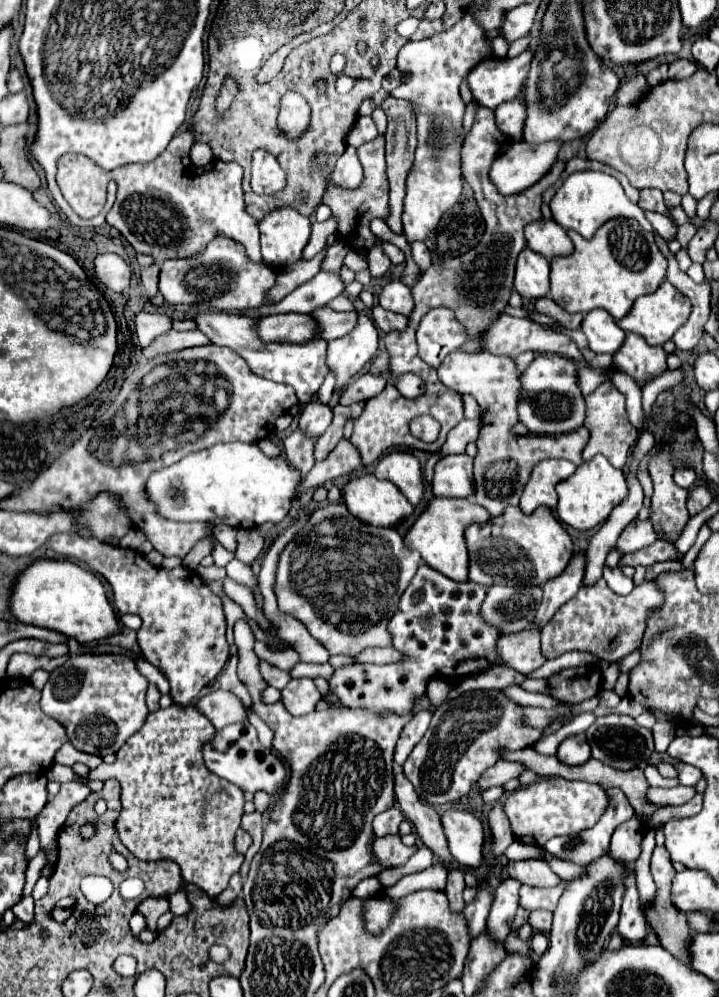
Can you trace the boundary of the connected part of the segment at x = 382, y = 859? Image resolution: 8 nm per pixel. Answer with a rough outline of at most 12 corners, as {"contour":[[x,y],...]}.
{"contour":[[399,836],[373,842],[375,858],[385,868],[403,866],[417,848]]}

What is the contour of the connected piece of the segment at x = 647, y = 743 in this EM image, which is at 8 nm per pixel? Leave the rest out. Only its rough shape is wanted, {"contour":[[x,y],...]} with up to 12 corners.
{"contour":[[603,716],[587,730],[593,758],[641,768],[653,734],[631,716]]}

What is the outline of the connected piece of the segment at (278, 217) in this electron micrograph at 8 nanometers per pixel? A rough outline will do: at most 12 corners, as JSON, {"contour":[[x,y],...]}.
{"contour":[[293,208],[263,218],[265,264],[285,268],[303,258],[311,222]]}

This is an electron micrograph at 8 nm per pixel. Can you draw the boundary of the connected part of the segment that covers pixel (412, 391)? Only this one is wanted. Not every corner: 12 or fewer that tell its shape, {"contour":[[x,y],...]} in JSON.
{"contour":[[415,374],[397,380],[397,388],[413,398],[421,394],[421,380]]}

